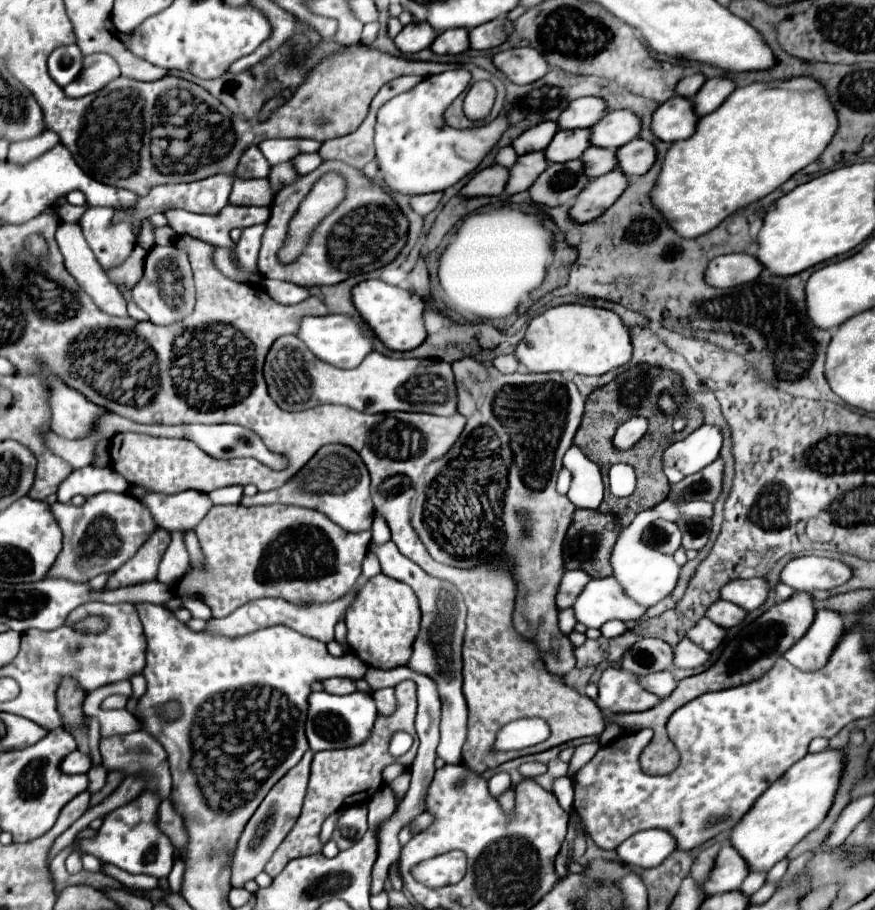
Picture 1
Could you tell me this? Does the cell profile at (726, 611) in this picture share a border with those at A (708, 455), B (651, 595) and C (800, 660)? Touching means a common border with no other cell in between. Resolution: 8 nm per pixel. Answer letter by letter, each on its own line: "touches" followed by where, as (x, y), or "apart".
A: apart
B: apart
C: apart

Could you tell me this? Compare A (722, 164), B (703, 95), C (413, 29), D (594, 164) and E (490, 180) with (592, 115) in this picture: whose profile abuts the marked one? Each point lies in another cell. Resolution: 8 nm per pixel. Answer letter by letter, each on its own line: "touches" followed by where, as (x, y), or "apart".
A: apart
B: apart
C: apart
D: apart
E: apart

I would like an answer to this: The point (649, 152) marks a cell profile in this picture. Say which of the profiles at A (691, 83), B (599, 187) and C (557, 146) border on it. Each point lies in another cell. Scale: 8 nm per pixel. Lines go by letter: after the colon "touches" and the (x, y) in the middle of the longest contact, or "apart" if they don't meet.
A: apart
B: touches (624, 172)
C: apart

